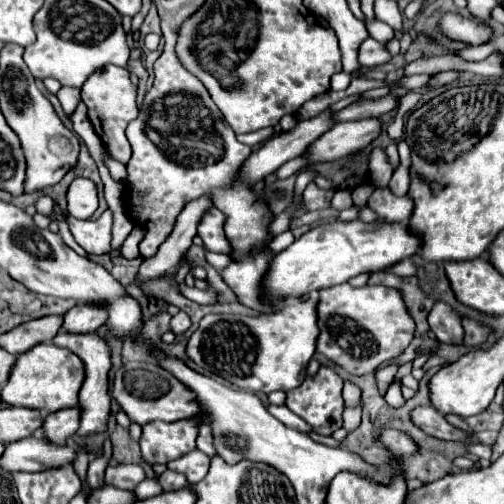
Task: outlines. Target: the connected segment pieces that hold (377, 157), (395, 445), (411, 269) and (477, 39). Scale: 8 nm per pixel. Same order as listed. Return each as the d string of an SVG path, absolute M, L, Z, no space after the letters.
M374 148L369 159L369 182L377 188L387 187L393 172L385 150Z
M382 428L378 440L390 450L390 454L392 454L394 458L400 458L400 456L414 456L414 454L420 452L418 442L416 442L412 436L408 436L406 432L402 432L402 430Z
M406 258L406 260L396 262L396 264L392 264L390 268L386 268L386 272L392 272L392 274L396 274L396 276L414 276L416 266L414 266L414 262L412 262L410 258Z
M456 12L444 14L444 18L440 20L440 28L450 38L470 42L472 46L484 44L490 38L490 34L492 34L490 26L486 26L486 24L482 24L478 20L472 20L472 18L464 18L464 16L456 14Z

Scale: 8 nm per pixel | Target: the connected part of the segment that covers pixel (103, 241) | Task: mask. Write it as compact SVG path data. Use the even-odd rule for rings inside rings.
M104 210L98 220L78 220L70 214L62 214L70 226L72 236L88 254L108 254L110 252L110 232L112 232L112 212Z

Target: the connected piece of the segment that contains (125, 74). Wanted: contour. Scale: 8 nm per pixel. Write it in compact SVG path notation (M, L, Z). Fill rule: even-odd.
M108 64L104 68L98 68L88 76L88 80L82 86L82 100L88 106L88 118L100 136L100 140L106 144L112 158L126 164L130 160L130 144L126 144L126 124L138 116L138 104L136 104L136 88L130 82L130 72L126 68Z

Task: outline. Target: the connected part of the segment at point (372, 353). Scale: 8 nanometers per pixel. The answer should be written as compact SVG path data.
M338 284L318 292L318 326L320 326L320 336L318 336L316 350L324 354L328 360L336 362L340 368L344 368L352 376L372 374L386 360L400 356L406 350L406 346L412 342L414 330L416 330L416 324L406 308L402 292L398 292L396 288L386 288L386 286L354 288L350 284Z

